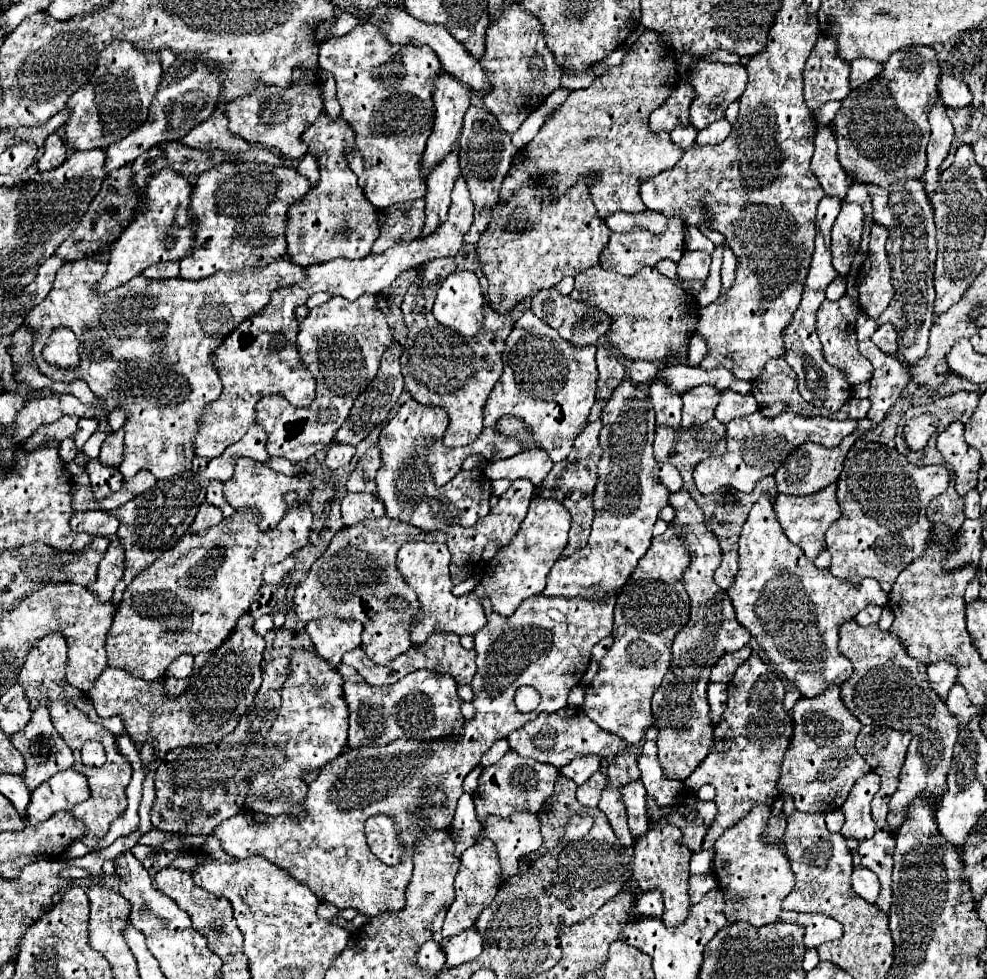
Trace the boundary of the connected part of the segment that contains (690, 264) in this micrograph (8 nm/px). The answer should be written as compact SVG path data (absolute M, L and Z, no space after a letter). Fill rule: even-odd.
M685 251L677 265L677 275L681 279L707 279L711 265L711 255L705 251Z

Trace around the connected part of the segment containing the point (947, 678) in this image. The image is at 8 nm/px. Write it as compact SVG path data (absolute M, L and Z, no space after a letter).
M935 661L933 665L929 665L927 677L931 687L939 693L939 697L945 699L949 689L957 681L957 667L953 665L953 661Z

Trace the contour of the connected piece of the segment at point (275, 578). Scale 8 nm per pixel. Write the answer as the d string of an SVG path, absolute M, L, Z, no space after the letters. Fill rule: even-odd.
M287 557L285 561L281 561L281 563L277 563L277 565L269 565L269 567L265 569L263 577L265 577L267 583L275 583L275 585L279 585L281 579L293 569L293 565L295 565L295 559L293 559L293 557Z

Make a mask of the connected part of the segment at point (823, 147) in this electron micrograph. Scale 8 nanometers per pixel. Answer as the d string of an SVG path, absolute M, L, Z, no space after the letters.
M829 127L817 129L811 169L819 177L819 183L825 189L825 195L845 199L845 191L849 191L851 179L843 173L843 169L837 161L837 143L835 143L835 135Z

